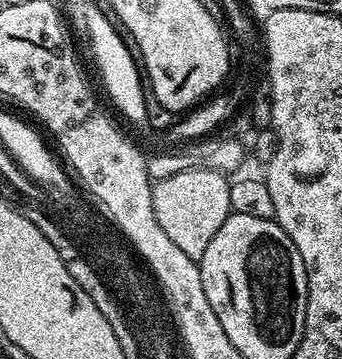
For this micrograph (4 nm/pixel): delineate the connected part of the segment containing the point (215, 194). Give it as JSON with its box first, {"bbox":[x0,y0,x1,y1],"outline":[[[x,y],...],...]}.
{"bbox":[154,168,230,258],"outline":[[[210,168],[183,170],[154,183],[155,218],[163,228],[163,234],[167,234],[183,254],[200,258],[203,250],[207,250],[207,242],[215,238],[215,230],[219,230],[230,216],[229,185],[230,181],[222,173]]]}

